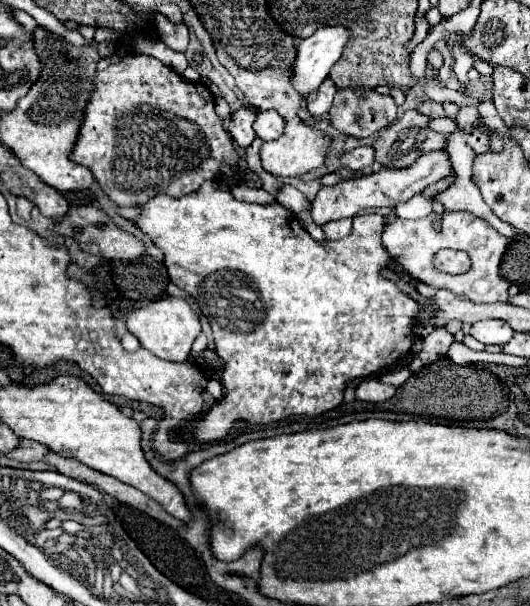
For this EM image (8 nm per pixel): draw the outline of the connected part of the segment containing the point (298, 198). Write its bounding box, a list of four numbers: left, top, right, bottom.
[277,184,309,214]

